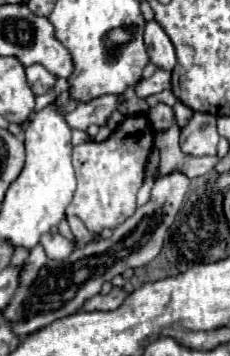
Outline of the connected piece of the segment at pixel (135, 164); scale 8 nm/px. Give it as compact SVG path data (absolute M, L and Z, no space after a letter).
M142 114L126 116L104 142L88 140L74 146L72 164L78 178L78 188L66 216L78 216L90 232L100 234L104 228L116 228L136 212L136 194L146 178L148 156L154 148L154 128Z

